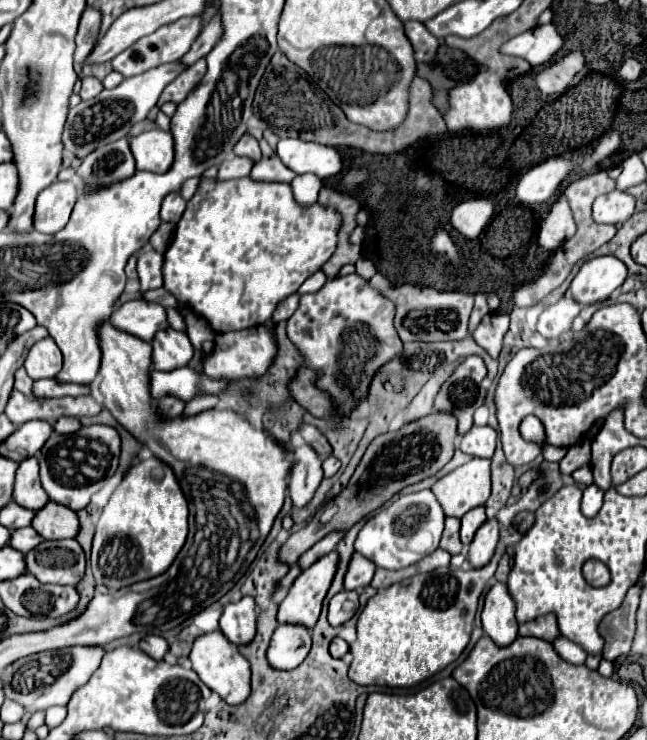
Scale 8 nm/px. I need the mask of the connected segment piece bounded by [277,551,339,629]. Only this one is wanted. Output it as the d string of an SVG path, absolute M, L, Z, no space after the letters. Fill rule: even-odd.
M335 551L323 555L311 567L307 567L291 585L287 597L279 605L279 623L303 623L313 629L319 619L323 599L331 581L335 577L335 567L339 565L339 555Z

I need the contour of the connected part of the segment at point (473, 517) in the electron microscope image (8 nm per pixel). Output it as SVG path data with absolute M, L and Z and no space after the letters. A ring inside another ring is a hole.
M475 507L471 509L463 519L461 519L461 543L469 545L473 541L473 535L477 533L477 529L483 525L483 521L487 521L485 515L485 507Z

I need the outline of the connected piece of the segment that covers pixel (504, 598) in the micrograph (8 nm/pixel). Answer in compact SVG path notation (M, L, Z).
M495 583L485 597L481 613L485 635L499 647L511 645L519 637L519 623L515 619L515 603L507 593L505 583Z

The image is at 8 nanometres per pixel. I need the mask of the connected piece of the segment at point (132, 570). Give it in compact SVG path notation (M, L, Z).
M157 457L133 465L97 521L91 569L95 581L109 587L109 593L137 581L161 575L169 569L188 535L189 507L173 469Z

